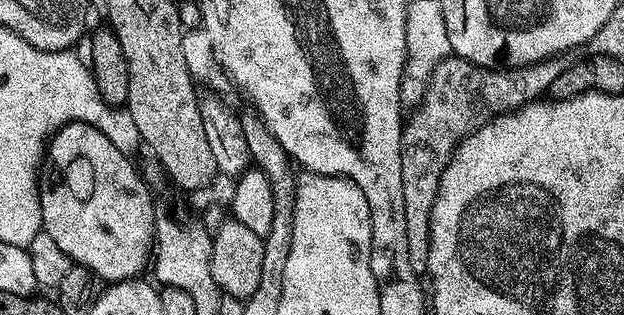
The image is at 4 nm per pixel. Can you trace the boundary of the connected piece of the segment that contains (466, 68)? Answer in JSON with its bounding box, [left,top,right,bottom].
[401,55,564,275]

